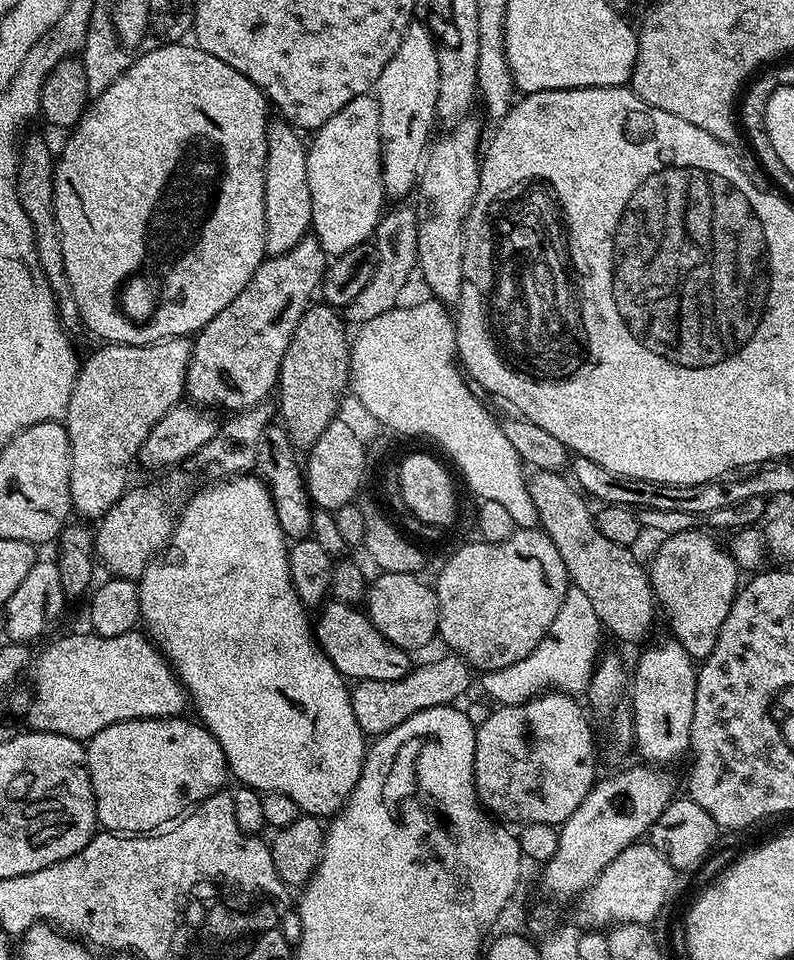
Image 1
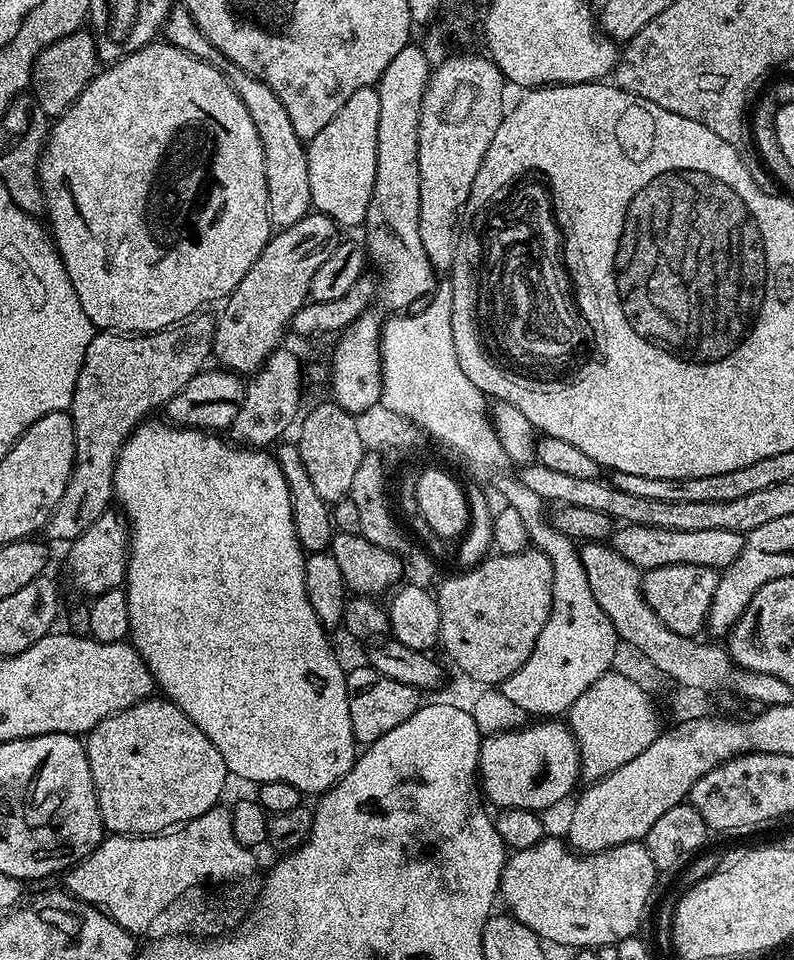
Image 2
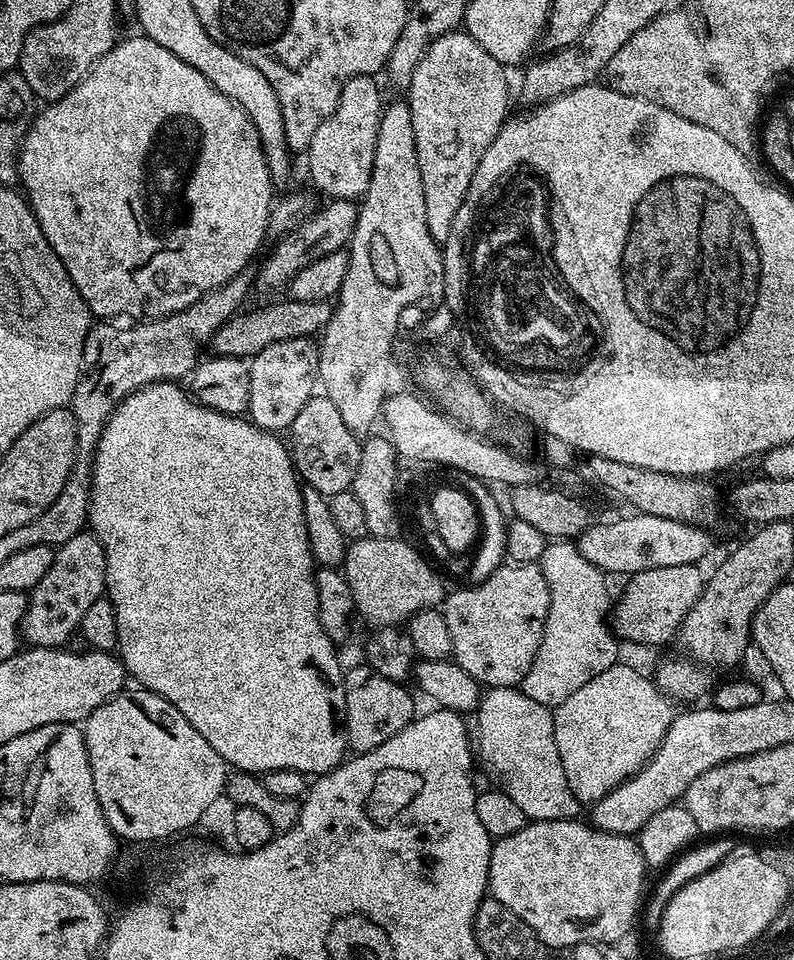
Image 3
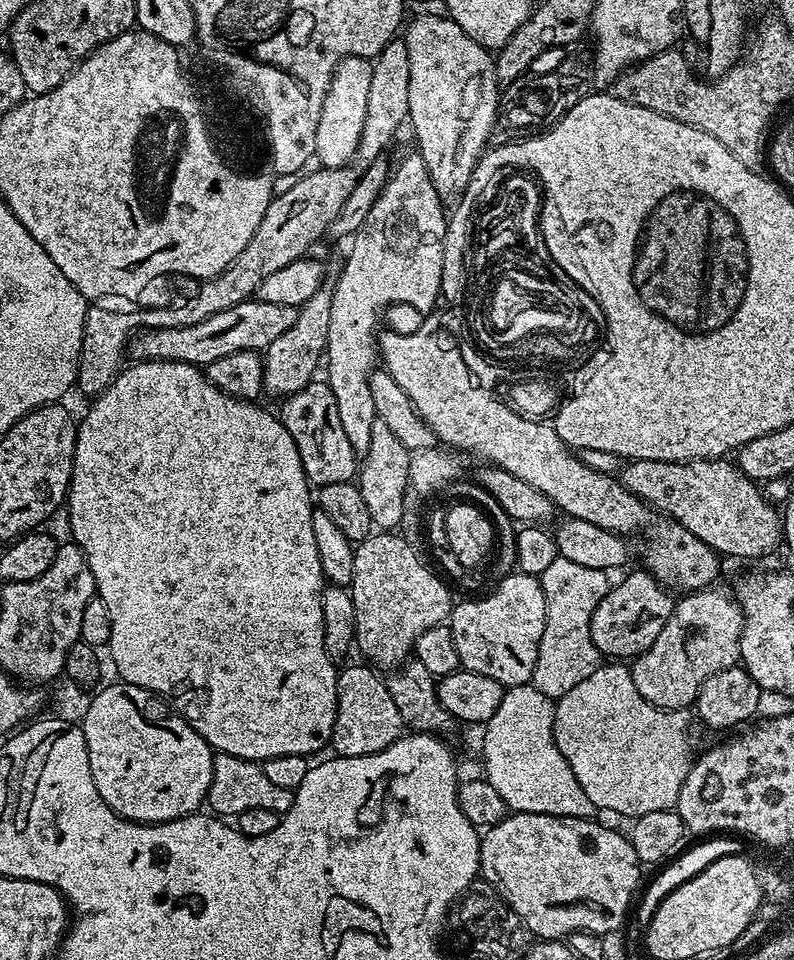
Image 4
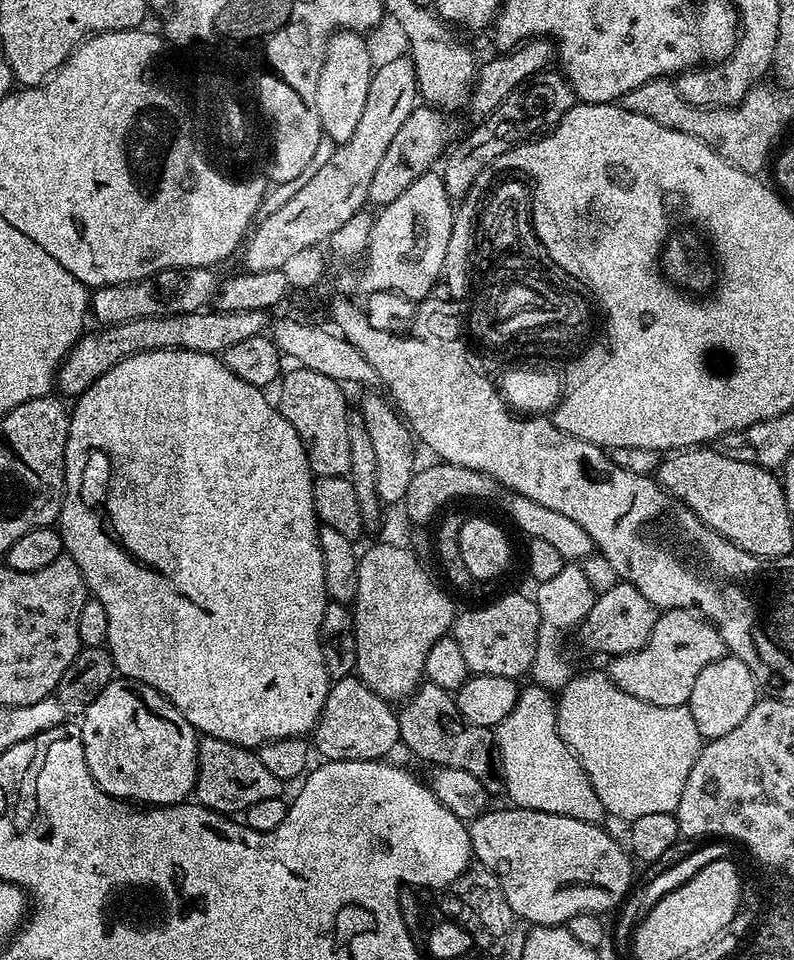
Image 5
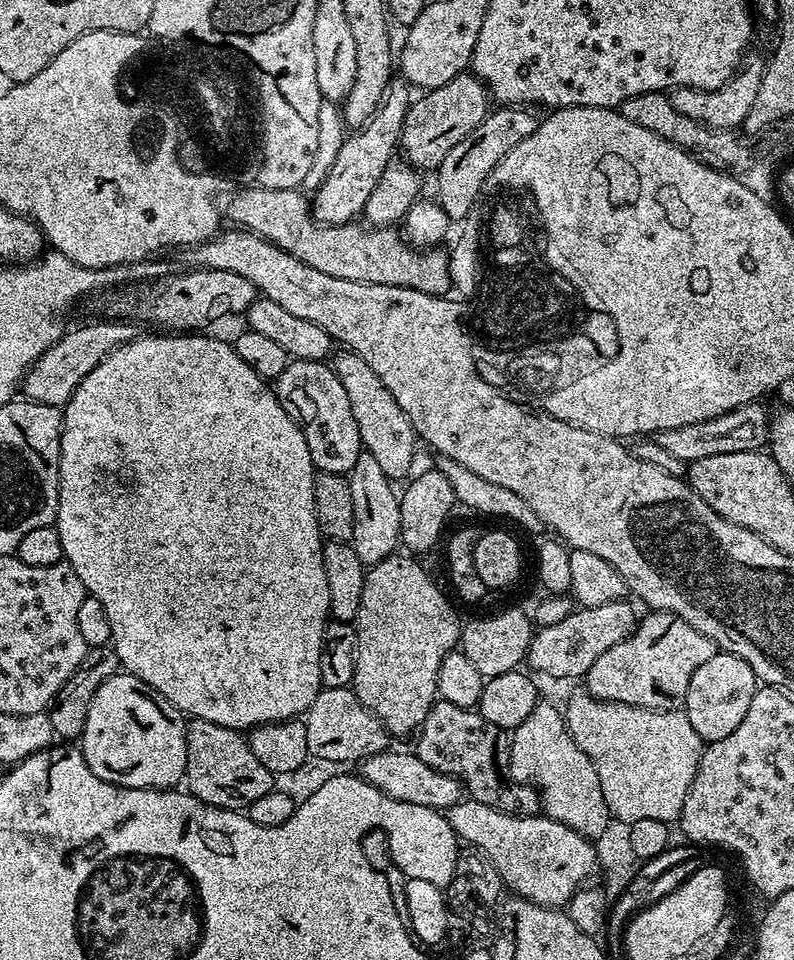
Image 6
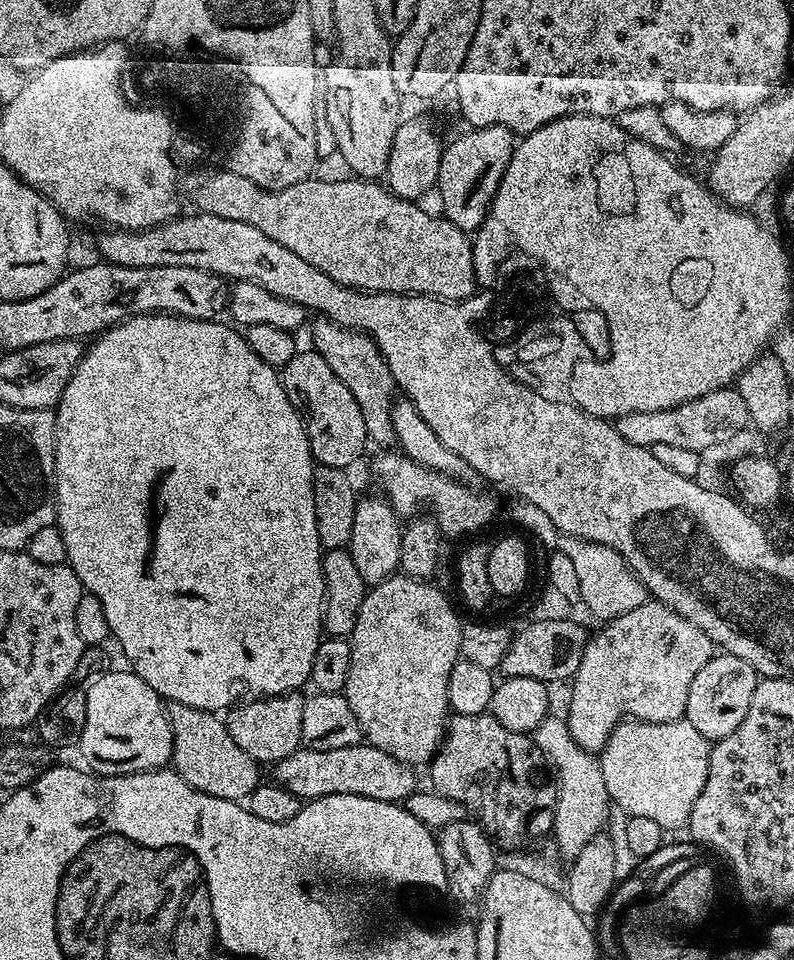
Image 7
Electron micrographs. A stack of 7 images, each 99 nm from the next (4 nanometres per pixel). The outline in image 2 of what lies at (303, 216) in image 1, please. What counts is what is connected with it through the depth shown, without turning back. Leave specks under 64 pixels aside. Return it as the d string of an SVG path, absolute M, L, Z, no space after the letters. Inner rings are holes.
M173 6L169 9L162 36L167 43L173 44L178 50L186 50L186 54L194 54L194 58L222 69L230 86L238 94L238 98L242 98L242 106L250 110L254 130L258 130L258 138L262 138L262 154L266 162L268 219L272 221L272 227L276 230L294 226L294 222L308 215L312 208L310 166L305 141L300 140L298 134L294 134L294 125L286 115L286 106L282 106L278 94L274 94L274 90L270 90L268 83L259 76L252 76L237 64L226 63L224 55L204 37L202 30L198 30L194 18L184 7Z

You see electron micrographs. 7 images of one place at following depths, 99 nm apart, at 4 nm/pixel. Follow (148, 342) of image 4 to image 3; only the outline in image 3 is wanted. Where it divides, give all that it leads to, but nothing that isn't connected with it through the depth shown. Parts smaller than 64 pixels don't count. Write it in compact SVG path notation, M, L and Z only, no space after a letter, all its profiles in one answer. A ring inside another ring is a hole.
M291 298L283 299L277 304L268 304L265 308L254 309L253 312L244 310L230 317L212 336L211 351L217 356L251 358L274 342L286 342L290 338L312 338L323 333L332 317L333 305L329 301L298 302Z

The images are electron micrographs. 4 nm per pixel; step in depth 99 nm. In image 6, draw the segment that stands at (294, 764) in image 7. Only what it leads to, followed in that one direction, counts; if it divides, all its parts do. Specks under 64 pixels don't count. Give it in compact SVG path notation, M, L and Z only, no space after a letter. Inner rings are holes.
M389 750L370 754L359 761L358 775L366 782L370 782L370 786L382 790L382 794L398 802L410 802L414 806L446 810L460 803L466 796L466 789L459 780L455 780L450 774L434 770L434 766L426 766L426 762L422 762L422 758L418 758L412 750L408 752Z

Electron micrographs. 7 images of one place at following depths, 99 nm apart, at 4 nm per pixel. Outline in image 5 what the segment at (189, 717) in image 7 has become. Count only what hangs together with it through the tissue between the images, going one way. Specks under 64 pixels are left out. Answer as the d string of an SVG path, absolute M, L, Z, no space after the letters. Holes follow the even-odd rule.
M204 736L198 743L195 799L203 808L221 814L243 814L254 802L280 796L282 782L262 766L259 755L251 748L222 742L222 738Z

